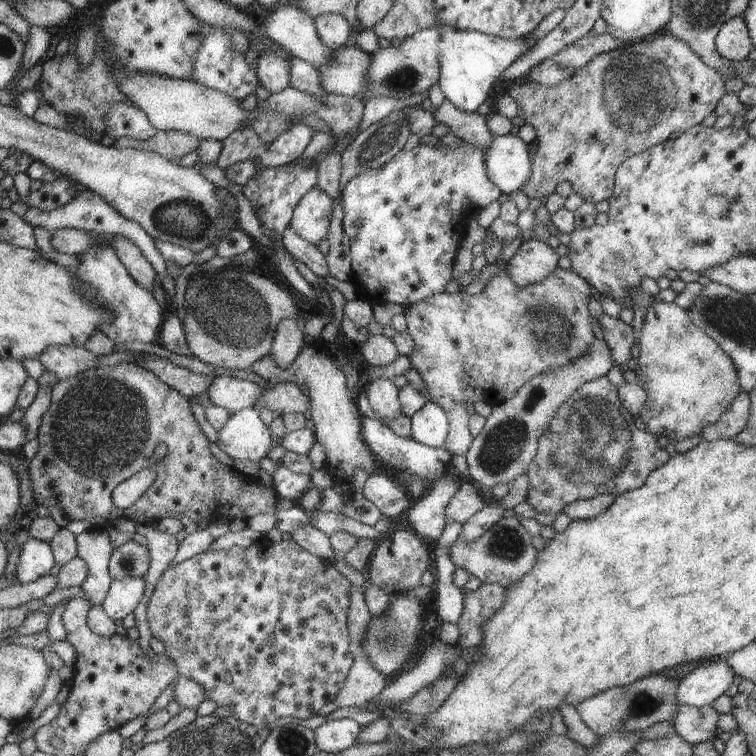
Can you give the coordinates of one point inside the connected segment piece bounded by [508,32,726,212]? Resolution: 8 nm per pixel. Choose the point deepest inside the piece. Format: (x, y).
(624, 101)

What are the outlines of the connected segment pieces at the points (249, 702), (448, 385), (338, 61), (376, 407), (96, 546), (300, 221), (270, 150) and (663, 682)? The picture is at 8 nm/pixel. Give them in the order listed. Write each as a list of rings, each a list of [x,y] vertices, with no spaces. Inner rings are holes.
[[[261,539],[247,547],[236,545],[228,550],[212,550],[201,552],[192,556],[192,558],[183,560],[180,562],[180,564],[176,564],[174,566],[170,565],[168,568],[166,568],[166,570],[162,573],[162,576],[160,576],[156,582],[156,588],[154,588],[154,592],[152,592],[152,596],[148,601],[147,619],[152,636],[160,639],[164,643],[167,656],[172,659],[172,662],[176,664],[176,668],[179,668],[180,670],[180,677],[196,680],[198,684],[203,685],[204,692],[206,693],[208,700],[216,702],[218,706],[228,706],[232,715],[236,716],[238,720],[242,720],[246,722],[246,724],[252,724],[252,726],[271,727],[274,720],[278,720],[278,718],[288,718],[288,716],[290,716],[290,718],[296,718],[296,720],[300,720],[301,722],[302,720],[311,718],[311,716],[318,715],[318,710],[320,710],[324,704],[328,704],[328,702],[332,702],[332,700],[334,701],[336,699],[336,696],[344,686],[344,680],[347,680],[348,672],[351,672],[352,670],[352,664],[354,663],[355,658],[362,658],[362,656],[366,657],[361,644],[358,642],[353,642],[352,634],[350,634],[350,631],[348,630],[348,610],[351,606],[352,588],[356,588],[356,586],[356,584],[352,583],[352,576],[348,576],[348,572],[340,572],[340,568],[336,568],[336,564],[334,562],[327,562],[322,560],[320,556],[313,555],[311,552],[303,549],[299,544],[296,544],[293,539],[290,539],[289,541],[282,540],[278,543]]]
[[[487,229],[482,242],[487,262],[499,268],[482,292],[468,296],[454,287],[403,312],[408,334],[414,341],[408,356],[411,366],[423,377],[431,401],[439,404],[450,418],[444,448],[452,454],[466,454],[474,438],[468,428],[468,401],[503,403],[528,380],[588,354],[595,338],[588,311],[591,284],[584,277],[571,268],[556,267],[542,283],[518,288],[506,272],[506,262],[500,258],[506,245]]]
[[[344,46],[334,50],[332,62],[326,68],[318,68],[322,86],[328,94],[356,97],[366,92],[370,54],[358,46]]]
[[[374,379],[363,389],[378,419],[387,421],[402,416],[402,404],[398,398],[400,389],[393,380]]]
[[[100,526],[76,535],[78,555],[88,564],[88,576],[81,588],[86,593],[86,600],[92,605],[101,605],[112,584],[109,560],[113,553],[110,544],[109,529]]]
[[[317,184],[303,196],[294,210],[290,226],[312,244],[327,238],[334,218],[334,198]]]
[[[297,124],[290,126],[287,131],[284,131],[282,135],[278,136],[271,143],[265,143],[263,140],[260,140],[258,133],[254,132],[252,128],[240,128],[232,131],[231,136],[222,141],[224,146],[220,150],[221,153],[218,160],[216,160],[216,164],[223,171],[226,171],[227,168],[230,168],[236,162],[246,162],[246,160],[253,162],[257,168],[278,168],[296,160],[301,154],[307,154],[312,134],[313,130],[309,126]]]
[[[665,673],[648,675],[636,680],[635,683],[599,692],[596,696],[580,702],[576,710],[582,722],[598,737],[616,731],[639,732],[656,722],[664,720],[672,722],[679,710],[676,704],[676,691],[679,690],[680,682],[682,682],[680,676],[672,678]]]

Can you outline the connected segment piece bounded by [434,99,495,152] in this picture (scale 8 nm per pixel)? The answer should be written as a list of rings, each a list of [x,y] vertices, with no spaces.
[[[444,99],[440,107],[435,109],[434,116],[438,122],[448,126],[463,142],[482,148],[485,152],[495,138],[488,128],[486,116],[460,110],[448,99]]]

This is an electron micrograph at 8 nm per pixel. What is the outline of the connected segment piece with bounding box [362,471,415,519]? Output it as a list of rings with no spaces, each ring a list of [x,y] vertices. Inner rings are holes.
[[[387,471],[370,475],[362,488],[362,493],[383,516],[391,519],[398,518],[402,512],[406,512],[415,504],[406,494],[404,486],[396,482]]]

